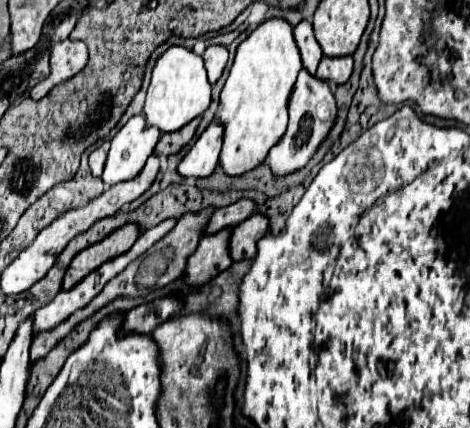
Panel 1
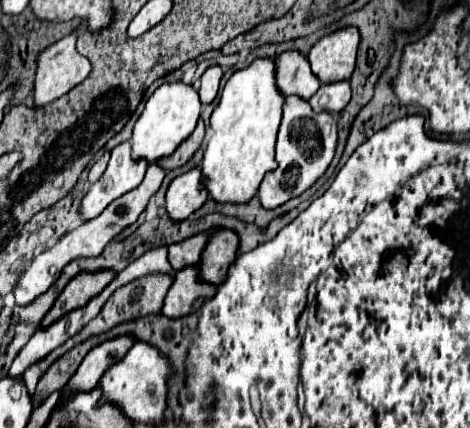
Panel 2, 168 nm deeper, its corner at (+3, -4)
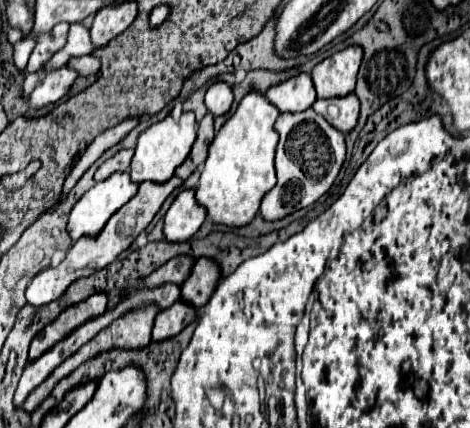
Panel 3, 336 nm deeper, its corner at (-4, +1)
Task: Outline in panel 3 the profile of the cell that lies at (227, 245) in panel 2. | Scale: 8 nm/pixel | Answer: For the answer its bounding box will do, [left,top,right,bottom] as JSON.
[179,258,221,308]

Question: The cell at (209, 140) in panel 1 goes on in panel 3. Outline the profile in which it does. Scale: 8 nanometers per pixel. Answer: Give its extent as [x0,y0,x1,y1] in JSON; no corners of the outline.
[163,190,205,244]

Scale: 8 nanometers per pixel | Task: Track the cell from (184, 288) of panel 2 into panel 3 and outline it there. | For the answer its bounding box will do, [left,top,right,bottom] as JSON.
[151,300,197,342]

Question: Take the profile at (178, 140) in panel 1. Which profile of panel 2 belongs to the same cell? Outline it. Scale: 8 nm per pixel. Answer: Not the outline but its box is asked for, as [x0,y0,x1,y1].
[158,119,204,171]

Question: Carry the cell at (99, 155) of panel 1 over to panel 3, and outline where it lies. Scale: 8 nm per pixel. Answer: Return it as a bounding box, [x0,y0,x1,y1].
[95,150,133,182]

